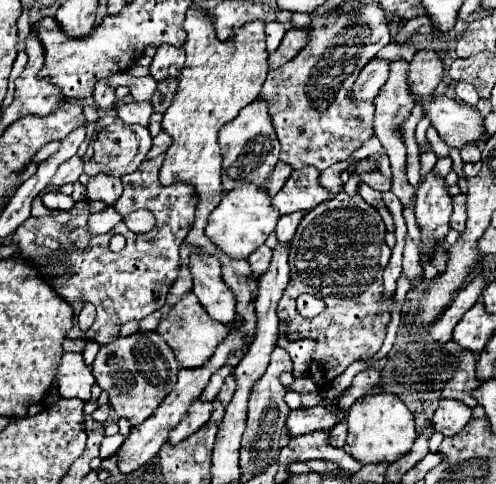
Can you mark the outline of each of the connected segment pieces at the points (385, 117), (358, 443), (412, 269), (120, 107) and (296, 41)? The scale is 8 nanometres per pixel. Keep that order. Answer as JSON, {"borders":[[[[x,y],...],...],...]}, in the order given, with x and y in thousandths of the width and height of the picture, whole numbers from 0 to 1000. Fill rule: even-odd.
{"borders":[[[[802,120],[794,128],[786,128],[786,157],[778,165],[778,174],[766,182],[754,219],[758,219],[758,240],[754,240],[754,277],[758,285],[770,293],[778,318],[786,322],[786,339],[790,339],[790,397],[806,409],[810,426],[819,426],[835,401],[835,388],[819,376],[819,302],[815,289],[802,273],[802,260],[810,248],[823,244],[827,227],[835,223],[835,198],[823,190],[823,169],[819,169],[819,149],[823,149],[823,128]]],[[[750,814],[726,822],[710,843],[702,847],[702,909],[706,942],[718,946],[726,959],[790,959],[806,950],[815,938],[827,934],[839,893],[835,893],[835,860],[815,839],[810,826],[802,826],[790,814]]],[[[819,488],[819,508],[815,508],[815,566],[827,574],[831,587],[847,587],[847,521],[843,508],[827,488]]],[[[234,211],[226,219],[238,236],[238,244],[254,256],[282,256],[282,260],[298,260],[298,248],[306,240],[306,215],[302,211]]],[[[609,58],[609,62],[581,62],[565,99],[556,107],[544,112],[540,120],[540,140],[565,140],[569,132],[577,132],[581,124],[589,124],[609,99],[613,91],[621,87],[621,58]]]]}

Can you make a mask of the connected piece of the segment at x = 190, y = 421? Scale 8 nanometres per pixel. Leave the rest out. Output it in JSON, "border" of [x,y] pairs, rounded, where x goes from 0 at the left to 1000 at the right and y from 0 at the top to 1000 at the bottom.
{"border":[[[395,822],[387,835],[383,835],[383,847],[375,851],[375,860],[363,868],[363,876],[343,893],[343,917],[359,917],[367,913],[371,905],[387,901],[395,888],[403,888],[419,868],[423,868],[423,855],[427,855],[427,831],[407,831],[403,822]]]}

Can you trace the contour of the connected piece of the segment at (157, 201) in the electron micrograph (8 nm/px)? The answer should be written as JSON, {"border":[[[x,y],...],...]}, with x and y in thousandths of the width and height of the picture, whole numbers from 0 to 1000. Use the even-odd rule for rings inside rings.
{"border":[[[331,318],[310,331],[290,331],[274,355],[246,364],[250,401],[230,421],[242,446],[258,446],[278,430],[302,434],[315,446],[315,467],[298,483],[270,483],[250,459],[238,459],[218,483],[185,488],[181,508],[161,521],[141,504],[141,479],[149,471],[169,471],[177,446],[214,434],[214,421],[165,413],[153,417],[137,438],[113,438],[97,434],[85,421],[81,405],[65,417],[65,446],[24,483],[24,500],[40,508],[36,525],[48,537],[60,537],[69,554],[77,554],[89,579],[149,636],[153,649],[161,649],[173,624],[185,624],[194,632],[194,661],[185,678],[165,686],[157,678],[157,661],[149,661],[149,678],[141,682],[137,698],[169,698],[198,711],[222,711],[238,698],[246,669],[258,661],[286,661],[290,653],[331,632],[339,599],[355,583],[359,558],[367,550],[359,512],[391,463],[391,434],[399,413],[395,393],[383,380],[323,380],[319,355],[327,335]],[[230,483],[246,483],[254,492],[254,512],[238,525],[222,521],[218,512],[218,500]]]}

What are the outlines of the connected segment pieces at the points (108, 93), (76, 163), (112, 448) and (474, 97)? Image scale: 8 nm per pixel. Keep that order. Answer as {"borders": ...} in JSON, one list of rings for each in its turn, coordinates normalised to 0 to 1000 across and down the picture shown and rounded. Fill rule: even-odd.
{"borders":[[[[206,161],[206,165],[194,169],[185,202],[194,207],[198,219],[226,219],[226,215],[234,211],[234,202],[230,202],[230,182],[218,174],[218,161]]],[[[145,322],[141,331],[133,331],[129,339],[121,339],[117,355],[109,360],[109,368],[97,376],[97,384],[125,384],[125,380],[149,380],[157,376],[157,364],[169,351],[169,335],[161,322]]],[[[234,897],[234,901],[214,901],[214,905],[206,909],[206,921],[202,921],[202,946],[210,950],[210,946],[230,942],[230,938],[238,934],[238,926],[246,921],[246,913],[250,913],[250,901],[246,901],[246,897]]],[[[923,169],[923,174],[919,174],[919,198],[923,198],[935,215],[944,215],[944,219],[960,219],[964,207],[968,207],[960,182],[956,182],[952,174],[944,174],[944,169]]]]}

